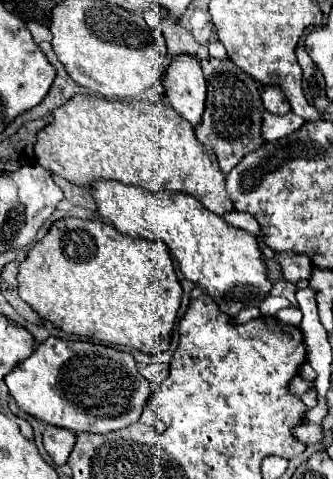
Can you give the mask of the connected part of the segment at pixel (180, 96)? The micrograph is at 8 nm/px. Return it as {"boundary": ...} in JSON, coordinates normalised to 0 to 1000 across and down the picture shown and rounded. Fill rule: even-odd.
{"boundary":[[[535,113],[505,138],[492,196],[517,225],[577,259],[595,259],[613,234],[619,167],[601,125],[577,113]]]}

